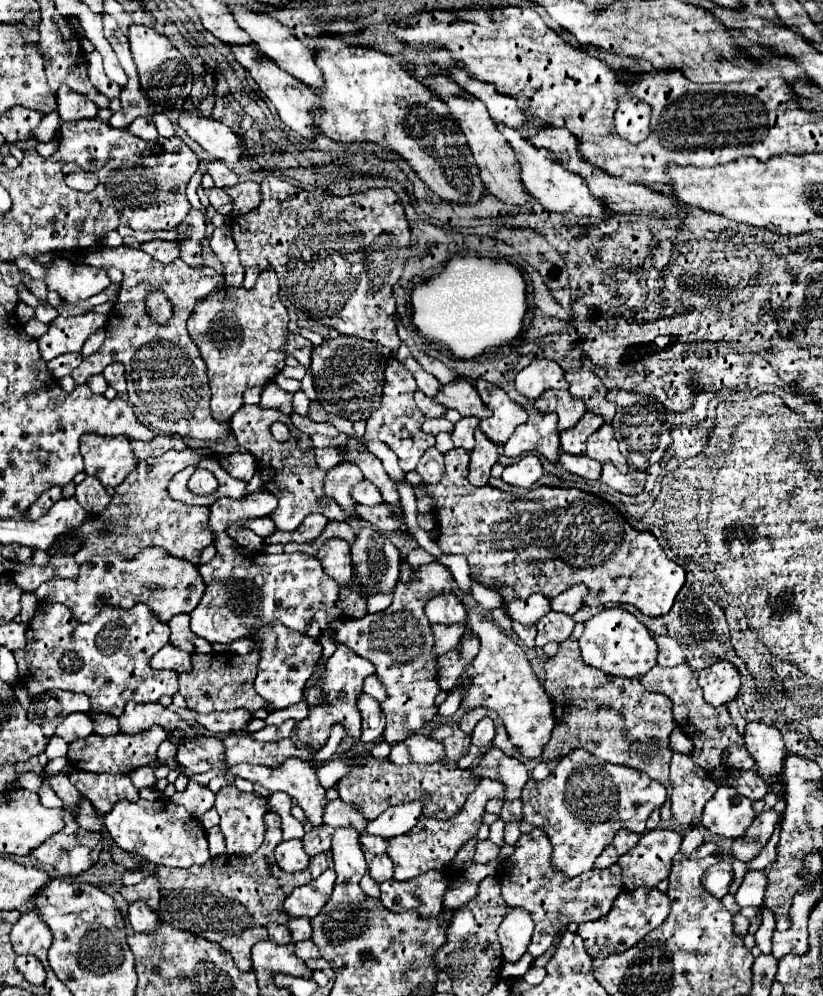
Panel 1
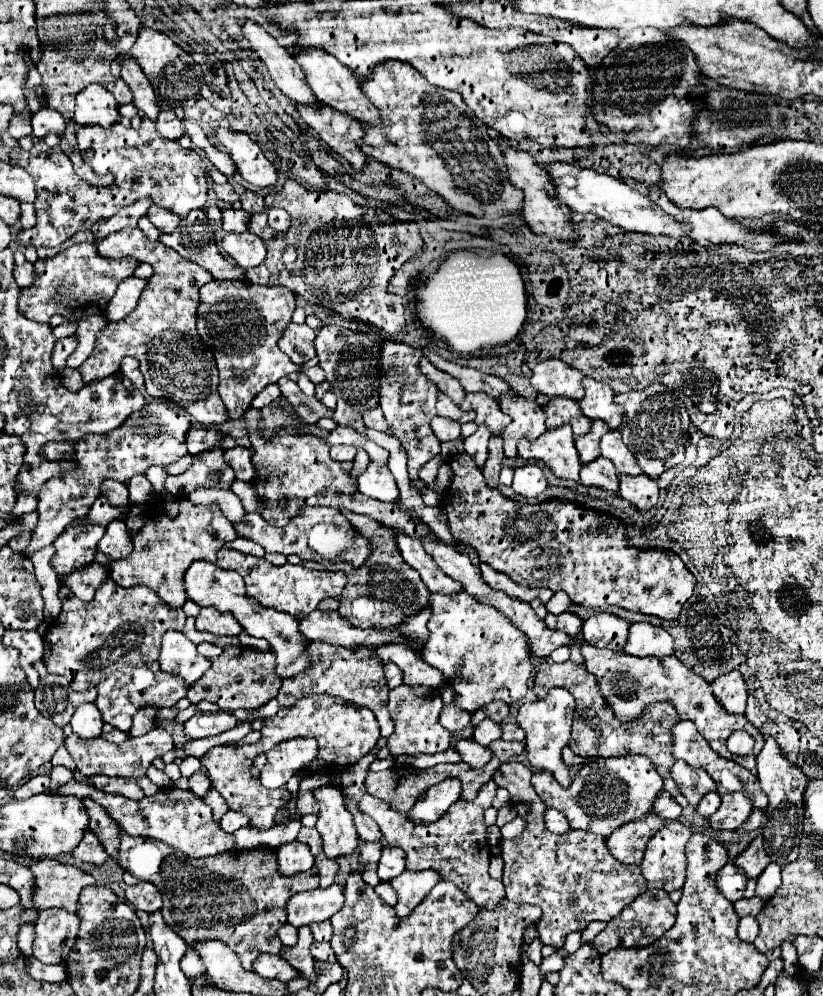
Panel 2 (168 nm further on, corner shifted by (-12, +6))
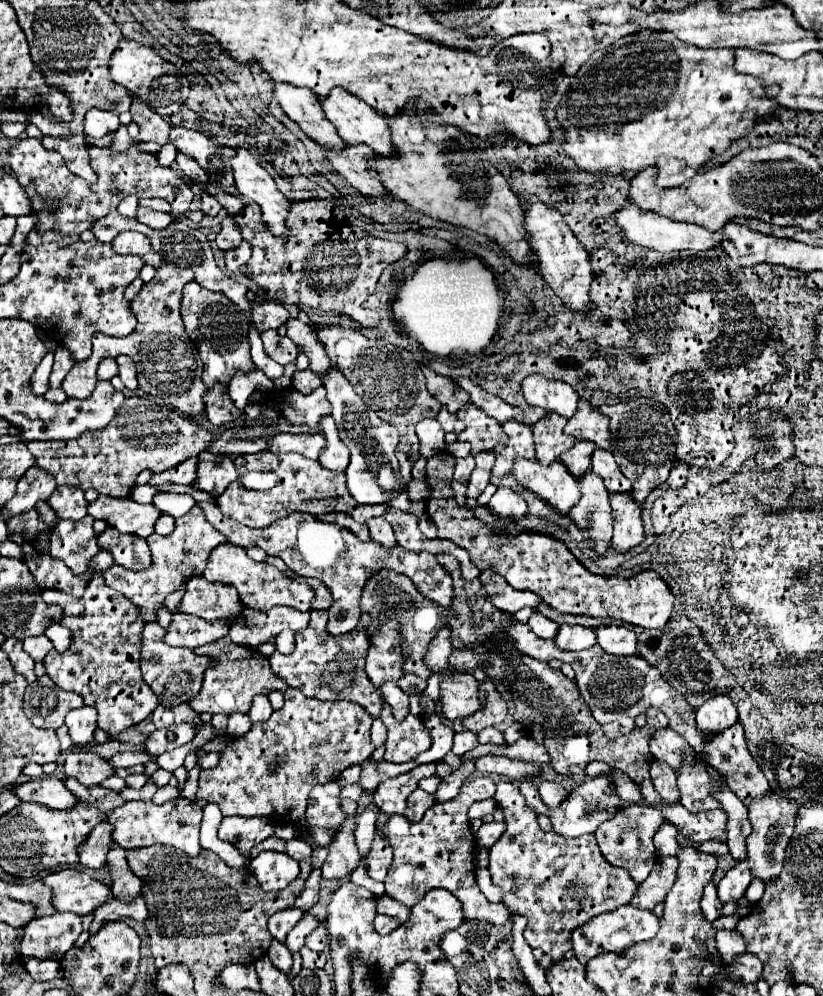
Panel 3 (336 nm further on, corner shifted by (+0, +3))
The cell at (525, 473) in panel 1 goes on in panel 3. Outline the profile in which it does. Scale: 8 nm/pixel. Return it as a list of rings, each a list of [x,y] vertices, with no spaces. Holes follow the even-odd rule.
[[[499,487],[489,501],[489,507],[493,513],[511,517],[513,521],[523,517],[523,513],[527,511],[527,503],[525,503],[521,491],[513,491],[509,487]]]

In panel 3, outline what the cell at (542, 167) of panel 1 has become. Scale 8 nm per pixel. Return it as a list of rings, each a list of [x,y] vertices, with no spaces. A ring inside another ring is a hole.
[[[627,203],[625,207],[617,209],[613,213],[613,219],[617,223],[617,227],[623,231],[623,237],[627,237],[631,243],[635,245],[643,245],[661,253],[669,253],[669,251],[679,251],[679,249],[693,249],[693,251],[705,251],[705,249],[713,249],[719,247],[719,243],[723,241],[721,231],[713,233],[705,227],[699,225],[691,225],[691,223],[677,223],[671,221],[667,217],[657,215],[655,211],[643,211],[639,209],[635,203]]]

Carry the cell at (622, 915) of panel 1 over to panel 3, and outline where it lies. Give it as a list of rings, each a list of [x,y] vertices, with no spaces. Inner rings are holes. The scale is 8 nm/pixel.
[[[631,903],[627,905],[621,905],[619,909],[615,911],[609,911],[609,913],[601,913],[593,919],[589,919],[585,925],[581,925],[573,937],[571,937],[571,943],[573,943],[573,951],[575,951],[575,957],[579,959],[579,963],[587,963],[589,959],[601,955],[601,953],[607,953],[607,951],[615,951],[615,953],[621,953],[629,947],[633,947],[635,943],[639,941],[647,941],[651,937],[655,937],[655,933],[659,931],[659,917],[653,913],[653,911],[645,911],[645,909],[639,909]]]

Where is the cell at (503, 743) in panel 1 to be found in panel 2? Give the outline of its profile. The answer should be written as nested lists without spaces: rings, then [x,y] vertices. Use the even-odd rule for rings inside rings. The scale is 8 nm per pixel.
[[[505,722],[503,726],[501,726],[501,738],[503,740],[525,740],[525,732],[523,732],[523,728],[521,726],[517,726],[517,724],[513,724],[513,722]]]

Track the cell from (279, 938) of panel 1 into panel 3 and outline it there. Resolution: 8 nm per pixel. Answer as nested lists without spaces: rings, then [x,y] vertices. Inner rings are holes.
[[[273,939],[267,955],[271,957],[271,963],[275,963],[275,967],[279,967],[283,973],[289,973],[293,959],[291,959],[291,951],[287,951],[287,947],[283,943]]]

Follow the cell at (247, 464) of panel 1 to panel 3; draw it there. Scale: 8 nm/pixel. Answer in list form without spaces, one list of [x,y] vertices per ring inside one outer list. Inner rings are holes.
[[[203,451],[199,459],[199,479],[193,483],[197,489],[221,495],[235,479],[239,479],[239,475],[229,455],[215,455]]]

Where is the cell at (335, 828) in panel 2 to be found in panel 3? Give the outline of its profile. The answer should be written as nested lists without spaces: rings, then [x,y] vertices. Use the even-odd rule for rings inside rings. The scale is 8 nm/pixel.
[[[364,794],[357,802],[358,808],[354,816],[349,816],[341,827],[335,831],[335,837],[327,845],[327,859],[321,867],[325,879],[343,879],[347,877],[359,863],[359,853],[355,845],[355,825],[360,811],[373,799],[374,794]]]

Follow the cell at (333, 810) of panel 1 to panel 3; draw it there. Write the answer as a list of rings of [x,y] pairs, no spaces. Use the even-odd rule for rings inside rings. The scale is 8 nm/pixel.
[[[481,775],[467,779],[455,799],[427,809],[419,823],[407,821],[405,815],[385,815],[383,811],[377,811],[377,831],[391,843],[395,855],[385,877],[385,893],[407,907],[413,907],[419,899],[423,899],[425,891],[441,887],[451,891],[463,903],[465,919],[503,925],[509,919],[509,911],[503,903],[491,903],[475,883],[475,835],[467,817],[467,811],[475,801],[491,799],[493,795],[493,779]]]

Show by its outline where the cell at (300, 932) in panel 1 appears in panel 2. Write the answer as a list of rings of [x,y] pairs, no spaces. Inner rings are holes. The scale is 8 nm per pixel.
[[[321,922],[321,924],[311,924],[311,930],[313,930],[313,936],[317,942],[329,942],[331,936],[333,936],[333,928],[331,928],[331,922]]]

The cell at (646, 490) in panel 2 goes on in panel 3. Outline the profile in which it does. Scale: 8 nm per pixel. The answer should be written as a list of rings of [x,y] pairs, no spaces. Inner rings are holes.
[[[613,493],[611,495],[613,507],[613,547],[617,551],[627,551],[639,545],[645,537],[641,525],[641,505],[631,497],[631,493]]]

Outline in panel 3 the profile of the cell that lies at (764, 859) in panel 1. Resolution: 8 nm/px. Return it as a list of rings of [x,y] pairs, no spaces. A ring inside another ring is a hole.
[[[767,791],[765,795],[751,799],[749,803],[749,821],[751,821],[751,835],[747,837],[747,861],[751,867],[753,877],[763,879],[765,883],[773,877],[777,877],[783,869],[783,857],[787,843],[793,835],[793,825],[795,825],[795,813],[799,809],[799,801],[795,799],[783,799],[775,791]]]

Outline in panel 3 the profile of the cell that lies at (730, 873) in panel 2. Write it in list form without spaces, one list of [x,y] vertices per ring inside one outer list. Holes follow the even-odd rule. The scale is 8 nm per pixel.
[[[709,881],[705,887],[703,899],[701,899],[701,909],[703,909],[703,915],[707,915],[707,919],[711,919],[711,921],[715,921],[723,911],[723,903],[717,897],[717,885],[713,881]]]

